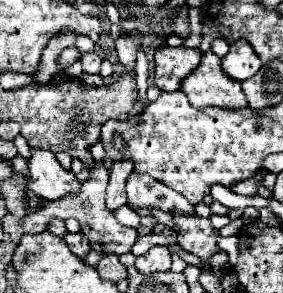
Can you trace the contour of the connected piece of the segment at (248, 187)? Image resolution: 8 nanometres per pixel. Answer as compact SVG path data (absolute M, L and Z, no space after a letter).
M260 170L256 176L252 176L252 178L248 178L248 180L244 180L244 182L240 182L240 184L234 184L234 186L230 186L230 190L234 192L234 194L256 194L256 190L258 190L258 186L262 184L262 178L264 178L264 174L266 174L266 170Z

